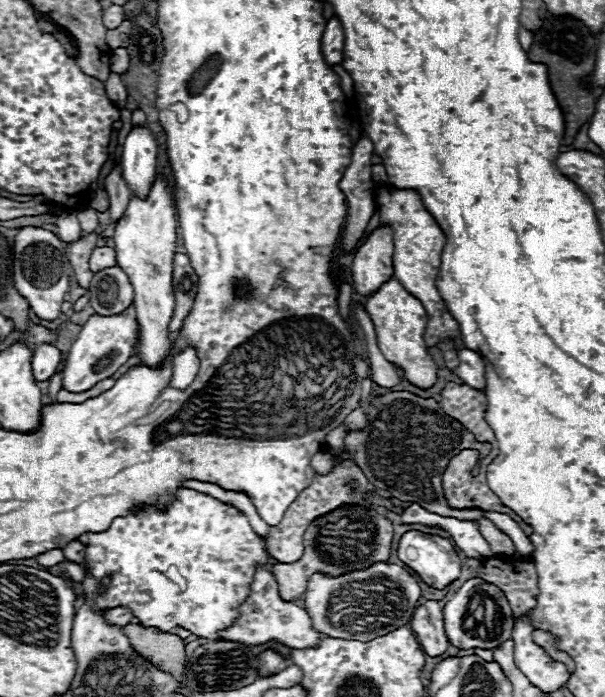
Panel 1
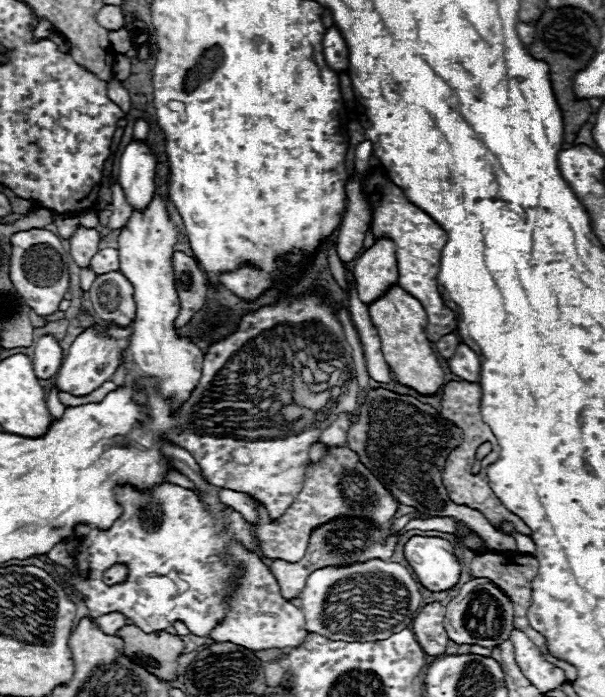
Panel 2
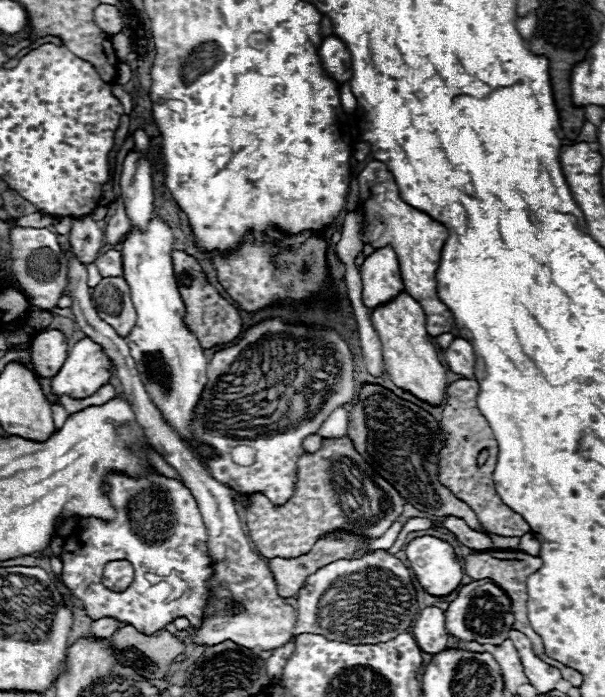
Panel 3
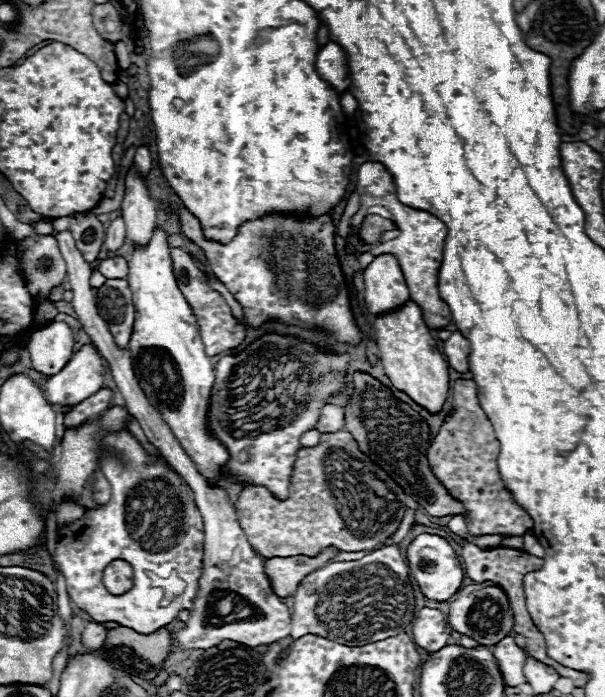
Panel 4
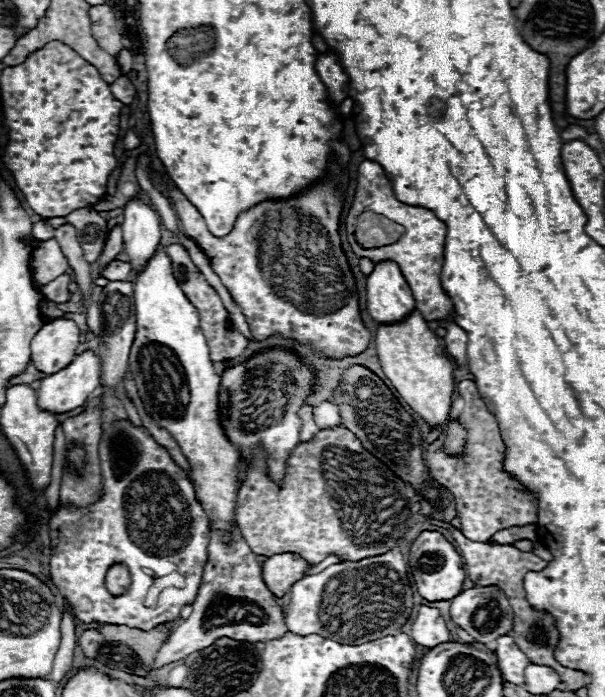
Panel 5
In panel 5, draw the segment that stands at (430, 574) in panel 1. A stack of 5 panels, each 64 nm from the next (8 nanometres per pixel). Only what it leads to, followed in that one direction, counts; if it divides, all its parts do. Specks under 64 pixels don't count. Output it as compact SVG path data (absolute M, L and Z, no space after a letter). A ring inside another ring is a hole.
M424 530L418 534L414 544L410 546L410 564L408 566L410 566L410 574L414 576L420 596L430 602L452 600L454 596L458 596L458 592L462 592L462 584L466 580L464 560L440 532Z

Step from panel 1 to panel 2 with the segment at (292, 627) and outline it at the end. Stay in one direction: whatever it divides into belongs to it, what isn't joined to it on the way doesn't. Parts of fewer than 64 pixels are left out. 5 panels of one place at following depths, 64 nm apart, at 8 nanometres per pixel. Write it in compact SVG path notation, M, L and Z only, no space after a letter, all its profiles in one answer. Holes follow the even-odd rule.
M232 544L228 548L230 558L234 558L238 564L244 566L244 574L240 578L240 586L230 588L226 594L228 612L218 622L216 628L212 628L210 638L214 642L232 642L250 650L266 650L266 648L296 648L302 644L304 636L308 634L304 630L304 614L300 608L292 606L288 600L280 596L278 582L270 568L264 564L264 560L248 552L242 544Z

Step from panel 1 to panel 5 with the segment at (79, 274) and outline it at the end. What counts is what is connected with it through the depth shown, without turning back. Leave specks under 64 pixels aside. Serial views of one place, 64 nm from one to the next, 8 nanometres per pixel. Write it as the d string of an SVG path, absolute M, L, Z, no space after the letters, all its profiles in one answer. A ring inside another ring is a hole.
M82 208L74 210L66 216L66 220L76 228L78 242L84 252L86 262L96 262L104 250L106 244L106 232L108 232L108 220L104 220L96 210Z

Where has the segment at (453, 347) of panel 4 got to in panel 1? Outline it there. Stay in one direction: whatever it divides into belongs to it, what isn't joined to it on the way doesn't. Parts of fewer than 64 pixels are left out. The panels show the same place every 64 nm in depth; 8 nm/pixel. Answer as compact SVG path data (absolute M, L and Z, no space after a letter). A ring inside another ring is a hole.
M462 348L458 352L458 360L460 360L460 364L454 368L454 374L460 376L464 380L464 384L470 384L472 388L484 390L484 386L486 386L484 362L482 362L480 354L476 354L474 350Z

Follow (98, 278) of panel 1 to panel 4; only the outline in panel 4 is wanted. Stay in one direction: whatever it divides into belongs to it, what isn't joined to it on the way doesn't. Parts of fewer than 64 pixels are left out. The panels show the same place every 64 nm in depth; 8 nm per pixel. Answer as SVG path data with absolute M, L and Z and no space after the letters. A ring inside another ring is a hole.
M108 280L104 286L96 290L96 300L100 316L106 320L114 342L120 348L128 348L132 330L134 330L134 304L132 304L132 292L128 288L128 282L122 280Z

